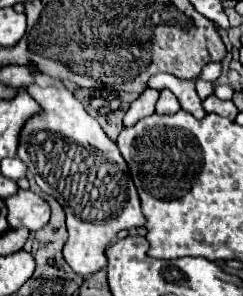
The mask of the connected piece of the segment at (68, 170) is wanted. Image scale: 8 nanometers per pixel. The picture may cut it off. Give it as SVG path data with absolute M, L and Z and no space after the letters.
M30 84L28 92L42 106L42 112L22 128L18 158L28 166L42 192L62 204L70 234L64 246L64 260L76 274L88 278L106 266L104 250L120 230L146 224L140 198L116 142L108 138L98 120L84 110L70 90Z

